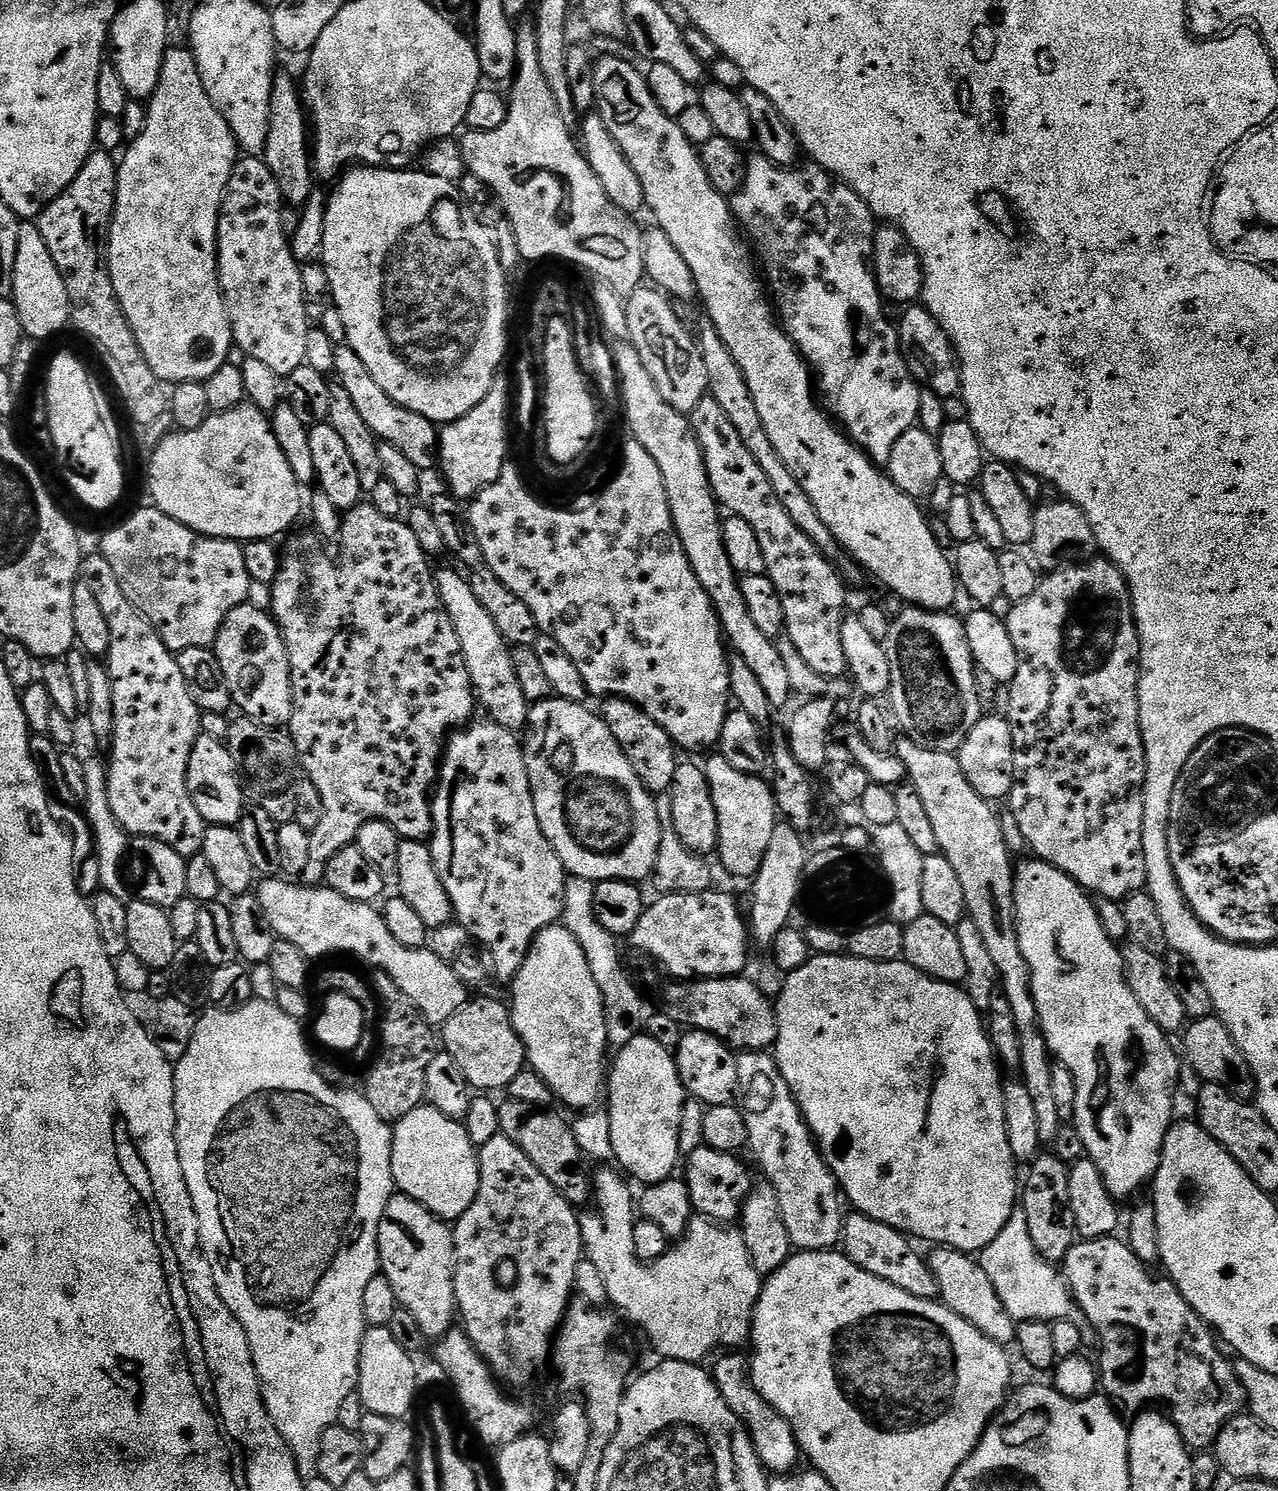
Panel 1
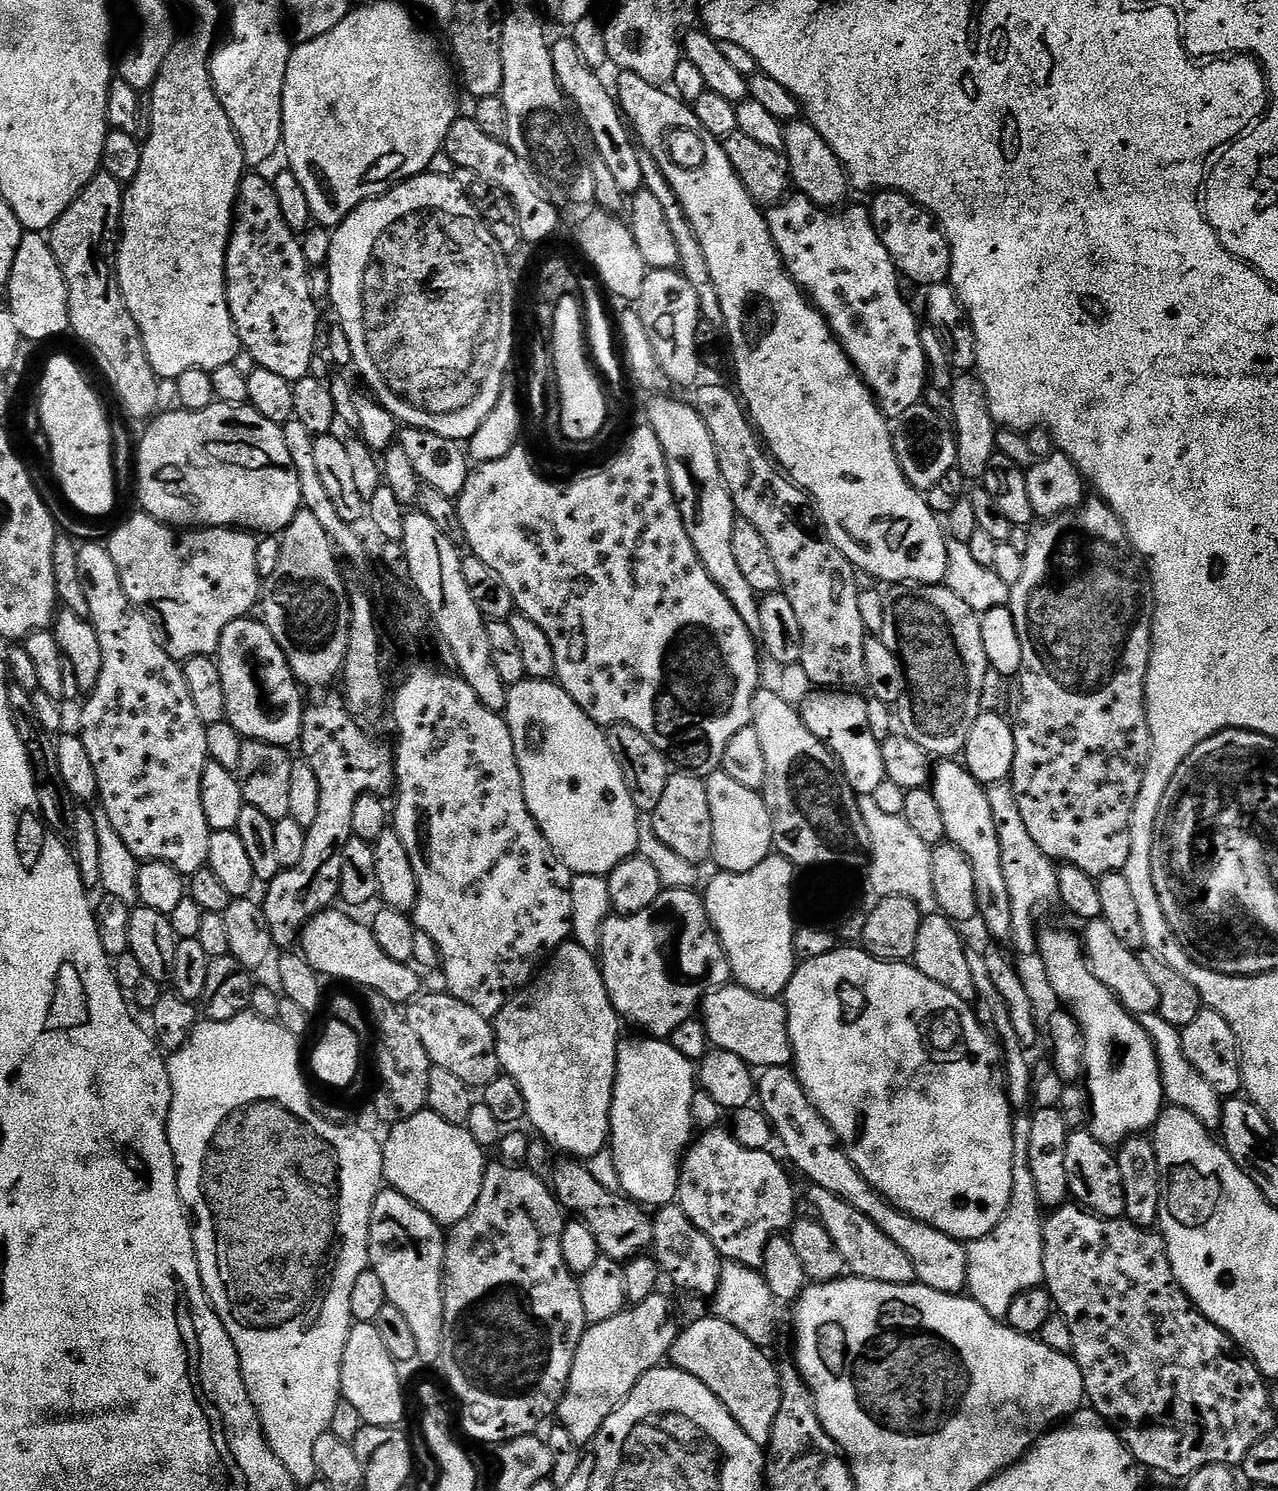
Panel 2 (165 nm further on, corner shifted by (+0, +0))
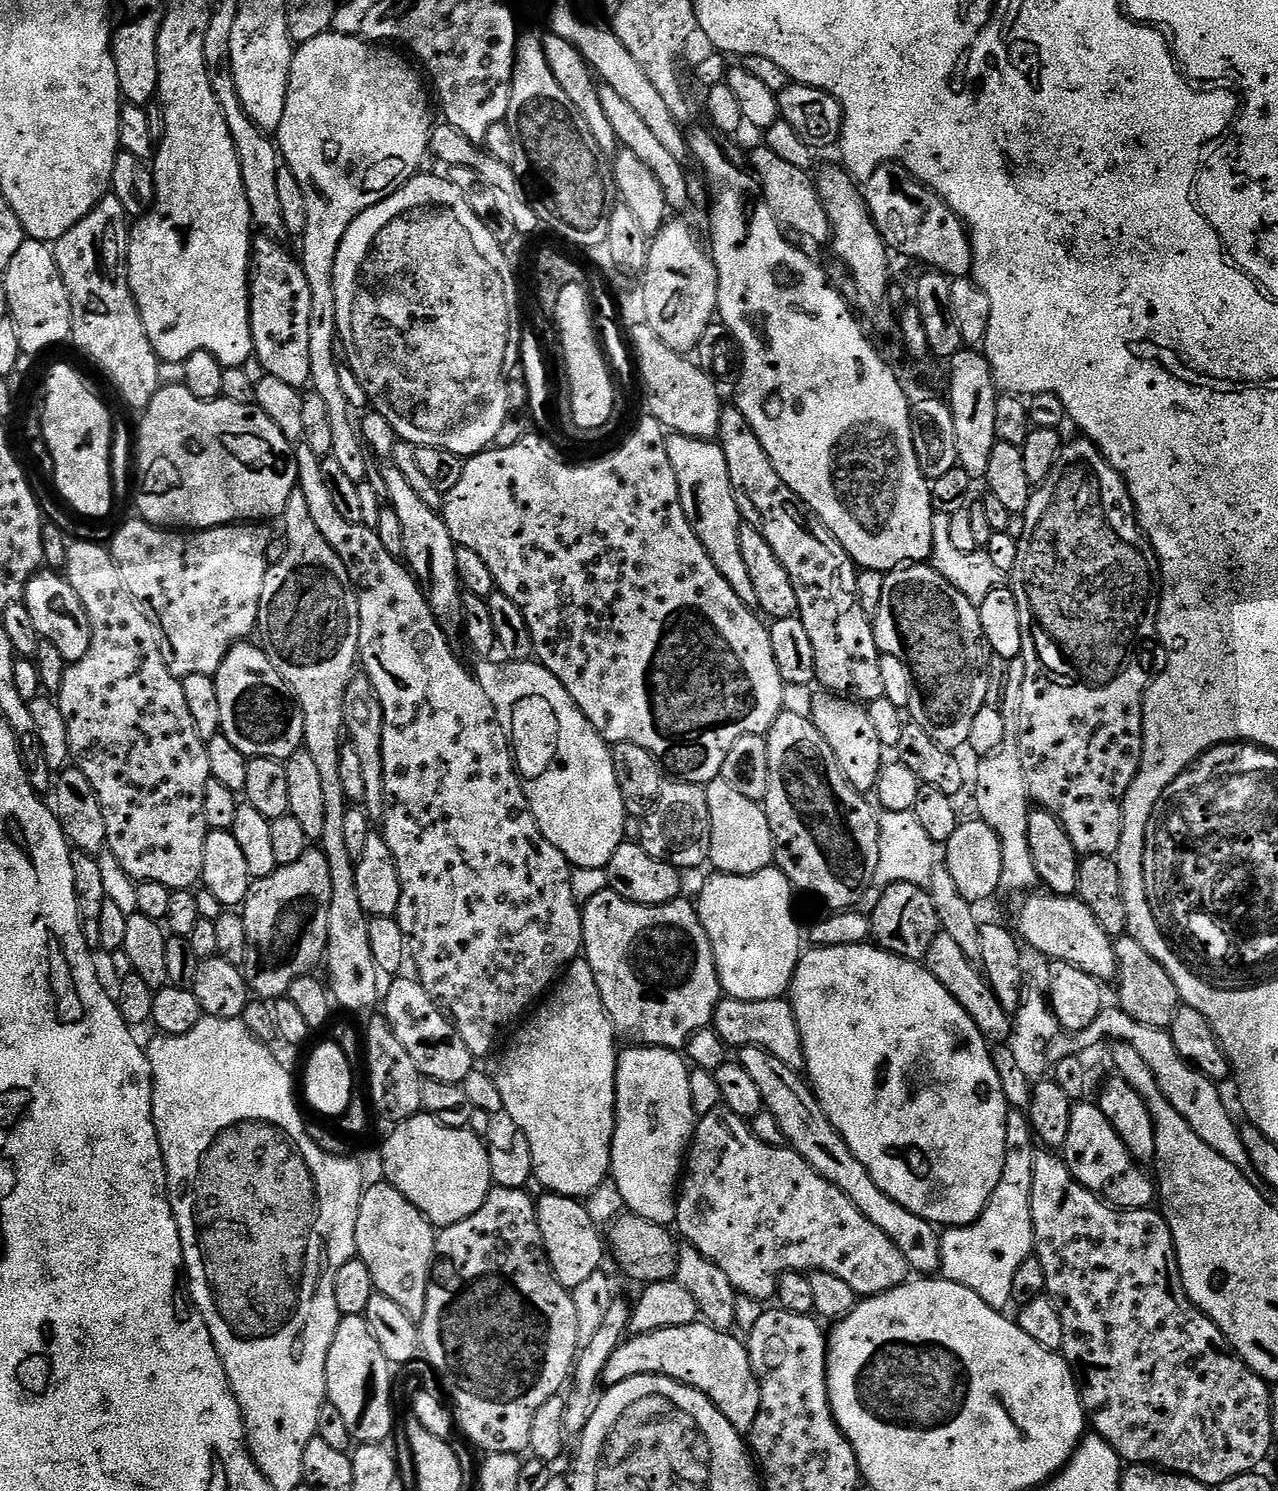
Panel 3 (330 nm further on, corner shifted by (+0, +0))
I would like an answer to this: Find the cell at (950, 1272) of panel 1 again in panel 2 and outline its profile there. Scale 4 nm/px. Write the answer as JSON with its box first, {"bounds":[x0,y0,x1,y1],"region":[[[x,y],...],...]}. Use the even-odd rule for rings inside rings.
{"bounds":[758,1067,968,1294],"region":[[[791,1067],[766,1068],[759,1073],[758,1106],[767,1114],[778,1144],[784,1147],[789,1160],[787,1163],[793,1169],[796,1167],[809,1180],[809,1185],[842,1198],[850,1206],[854,1206],[854,1210],[866,1214],[866,1218],[874,1222],[874,1226],[878,1226],[878,1230],[882,1230],[886,1238],[902,1246],[910,1262],[914,1262],[914,1274],[919,1283],[939,1292],[960,1294],[965,1291],[968,1282],[967,1247],[961,1241],[942,1234],[942,1230],[934,1230],[934,1226],[918,1222],[914,1217],[899,1212],[893,1204],[889,1204],[874,1191],[870,1182],[866,1182],[866,1178],[862,1178],[860,1171],[852,1165],[850,1158],[840,1147],[840,1139],[822,1118],[822,1114],[818,1114]]]}

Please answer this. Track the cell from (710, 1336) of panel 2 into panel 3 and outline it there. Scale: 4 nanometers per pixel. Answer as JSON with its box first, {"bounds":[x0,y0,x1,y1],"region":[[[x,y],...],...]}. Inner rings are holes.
{"bounds":[600,1322,760,1434],"region":[[[703,1322],[629,1335],[610,1354],[600,1383],[610,1389],[626,1378],[639,1376],[665,1376],[679,1384],[689,1384],[707,1396],[741,1434],[751,1433],[760,1413],[760,1378],[750,1360],[747,1343],[732,1332],[723,1332]]]}

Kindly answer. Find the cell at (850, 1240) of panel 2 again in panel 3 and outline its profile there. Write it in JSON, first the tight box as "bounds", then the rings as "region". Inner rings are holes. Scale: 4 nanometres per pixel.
{"bounds":[675,1106,910,1301],"region":[[[723,1106],[710,1110],[710,1114],[701,1116],[696,1121],[696,1131],[692,1134],[692,1142],[686,1153],[682,1187],[678,1192],[675,1227],[680,1228],[679,1235],[681,1237],[684,1235],[683,1239],[687,1243],[693,1244],[703,1256],[710,1258],[710,1262],[714,1262],[714,1266],[718,1266],[718,1270],[722,1270],[722,1274],[726,1274],[726,1278],[730,1278],[730,1282],[736,1287],[740,1296],[749,1296],[751,1300],[771,1301],[776,1295],[776,1285],[780,1277],[786,1272],[805,1274],[829,1272],[836,1278],[842,1278],[842,1282],[847,1282],[850,1290],[854,1290],[860,1298],[889,1292],[900,1284],[908,1283],[910,1279],[910,1269],[906,1258],[902,1258],[902,1250],[898,1250],[898,1246],[894,1246],[894,1242],[890,1242],[890,1238],[886,1238],[886,1234],[882,1234],[882,1230],[878,1230],[878,1226],[874,1226],[874,1222],[870,1222],[870,1218],[866,1218],[866,1214],[862,1214],[858,1206],[854,1206],[854,1202],[850,1202],[850,1198],[842,1194],[842,1190],[838,1190],[829,1180],[819,1176],[791,1146],[775,1148],[766,1146],[766,1142],[758,1142],[758,1138],[752,1133],[749,1121],[745,1117],[734,1114],[734,1110]]]}

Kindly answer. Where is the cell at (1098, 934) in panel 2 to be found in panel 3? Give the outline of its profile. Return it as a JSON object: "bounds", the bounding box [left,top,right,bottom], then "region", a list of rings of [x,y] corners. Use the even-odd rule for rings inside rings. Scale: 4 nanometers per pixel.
{"bounds":[1016,895,1118,981],"region":[[[1029,895],[1029,900],[1016,912],[1016,936],[1027,947],[1041,951],[1052,960],[1069,963],[1098,981],[1115,981],[1118,976],[1116,946],[1113,937],[1100,925],[1098,918],[1090,914],[1090,906],[1071,896],[1034,895]]]}

